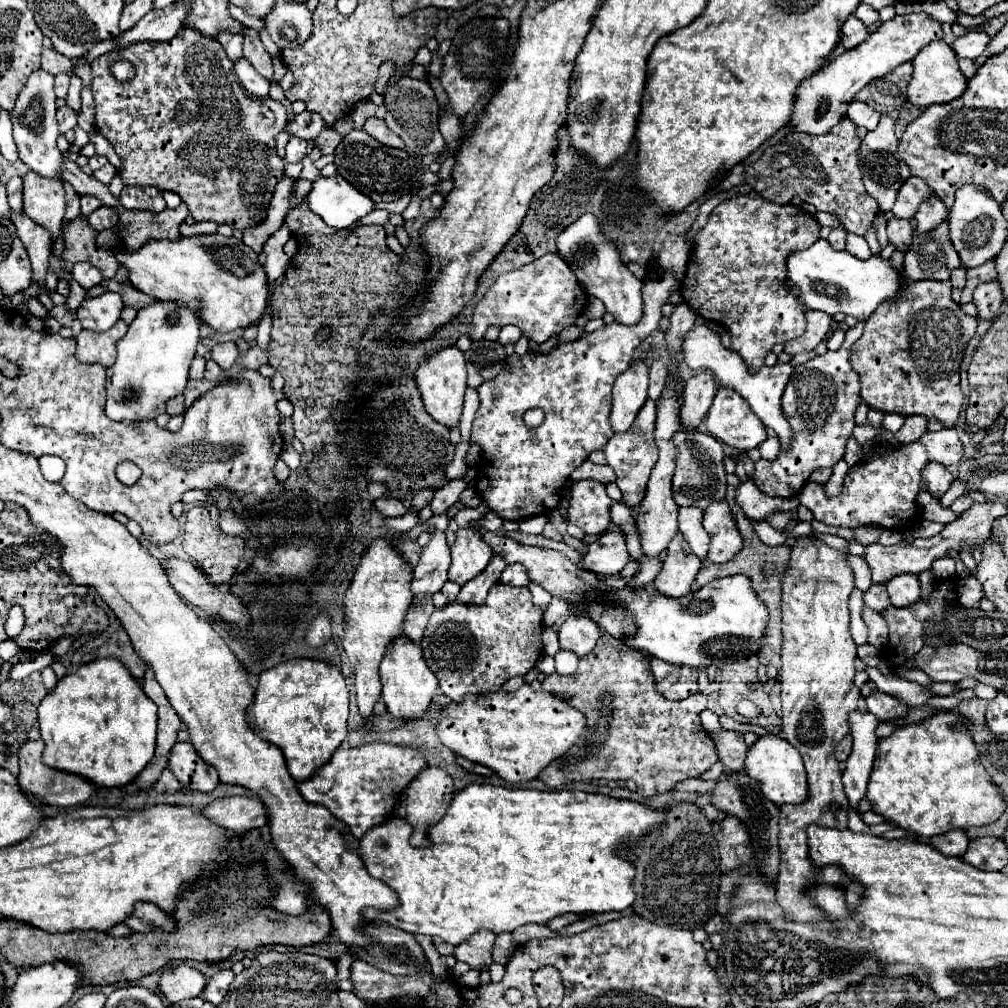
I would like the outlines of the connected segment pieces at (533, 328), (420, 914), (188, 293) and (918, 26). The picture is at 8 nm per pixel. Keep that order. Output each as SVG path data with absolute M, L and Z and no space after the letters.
M545 254L535 262L497 278L497 282L489 288L489 292L479 300L475 308L469 338L473 342L479 342L485 338L489 326L503 328L507 324L513 324L523 330L527 340L543 344L549 338L559 336L563 328L571 326L581 310L581 288L575 280L575 274L571 274L567 262L561 260L557 254Z
M467 784L465 788L461 788L459 792L453 794L451 804L445 812L445 816L427 828L427 838L431 840L431 846L427 848L415 848L409 844L409 838L413 834L413 826L405 820L405 818L391 818L385 820L377 826L373 826L361 840L359 840L359 856L367 868L367 872L379 880L383 880L387 886L391 886L397 896L399 896L399 906L391 908L391 910L373 910L373 908L365 908L363 910L363 918L367 922L385 922L391 924L395 928L401 928L405 932L411 934L427 934L427 936L439 936L443 938L447 944L457 946L461 940L467 940L471 934L475 934L481 928L487 928L495 934L499 932L513 932L515 928L529 924L529 922L537 922L537 924L545 924L547 920L555 918L555 916L563 916L567 912L611 912L611 910L625 910L633 904L635 900L635 892L633 892L633 876L635 876L635 866L631 862L627 862L621 856L615 856L613 852L619 850L619 844L625 840L627 844L631 844L635 838L643 836L645 832L649 832L651 826L661 824L661 820L665 820L665 810L659 808L649 808L645 804L637 804L631 800L615 800L603 794L587 794L587 792L571 792L571 790L561 790L561 792L539 792L539 790L527 790L527 788L503 788L503 786L491 786L491 784Z
M197 234L177 240L147 240L139 250L117 246L113 254L127 268L131 286L157 300L185 302L193 310L199 310L203 322L217 332L257 324L265 312L269 298L267 276L257 254L235 236Z
M925 12L895 16L893 20L881 24L877 32L873 32L863 44L833 58L827 66L823 66L799 84L795 92L795 106L787 122L789 132L801 132L811 136L827 134L839 120L845 118L847 108L853 102L853 96L863 86L867 86L873 78L891 72L895 66L911 62L923 46L927 46L933 40L939 40L941 34L941 24Z

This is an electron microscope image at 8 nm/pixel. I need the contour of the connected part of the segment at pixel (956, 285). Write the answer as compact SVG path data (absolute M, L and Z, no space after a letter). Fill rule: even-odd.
M955 268L955 272L951 272L951 284L953 284L953 292L951 292L951 296L953 296L953 300L955 302L959 302L959 296L961 296L961 290L963 290L963 286L965 286L965 268Z

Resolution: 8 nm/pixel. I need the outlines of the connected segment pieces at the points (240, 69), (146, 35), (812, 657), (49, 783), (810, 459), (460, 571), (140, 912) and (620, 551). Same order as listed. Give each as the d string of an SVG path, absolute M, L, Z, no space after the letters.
M239 58L235 62L235 74L237 74L241 86L251 96L257 96L257 98L267 98L269 96L269 80L263 78L259 72L255 72L255 68L245 58Z
M171 4L161 10L151 10L139 24L127 32L123 32L117 38L117 50L125 48L127 44L135 42L167 42L171 40L181 28L183 28L183 18L187 18L189 8L187 6L177 6Z
M809 536L795 538L791 544L791 560L787 572L783 574L783 596L781 596L781 612L783 612L783 650L781 650L781 700L783 700L783 732L785 740L793 744L799 754L803 756L807 768L807 782L809 782L809 798L803 804L785 804L779 812L779 850L781 850L781 864L779 864L779 878L777 878L777 900L785 910L787 918L793 922L803 924L817 924L823 930L833 932L835 926L825 920L823 912L815 908L813 900L807 896L809 880L819 882L843 882L845 876L837 866L827 866L823 870L815 870L809 860L809 846L807 846L807 826L819 824L827 828L847 828L847 808L849 800L843 792L841 784L841 770L839 762L833 756L835 744L849 734L849 714L857 708L859 688L853 684L855 676L855 658L857 646L849 632L849 594L853 592L853 570L847 564L847 554L827 546L825 542Z
M27 740L21 748L19 748L19 788L21 792L25 792L27 796L33 796L37 802L45 804L45 806L59 806L59 808L71 808L77 804L87 802L93 794L95 794L95 786L91 786L91 782L83 780L81 776L75 774L61 774L53 768L47 768L41 762L41 752L43 752L43 742L41 740Z
M863 324L849 328L845 342L837 352L827 352L815 360L797 366L787 382L781 398L783 414L791 424L793 442L789 450L781 450L775 460L755 462L753 482L771 498L795 498L809 476L823 466L835 466L843 454L847 438L855 428L855 410L859 406L859 374L849 364L849 350L861 336Z
M461 528L457 530L457 538L451 546L451 568L449 568L449 580L457 584L465 584L477 574L485 570L493 556L491 546L481 538L479 532L473 528Z
M137 904L133 916L125 922L133 932L151 932L151 930L163 930L163 932L175 932L173 920L155 904Z
M617 528L589 544L589 550L583 558L583 568L595 574L617 574L629 560L631 556L625 548L625 534Z

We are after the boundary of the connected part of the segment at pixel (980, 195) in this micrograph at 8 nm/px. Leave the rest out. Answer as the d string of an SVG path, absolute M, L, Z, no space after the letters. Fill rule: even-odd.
M967 184L955 194L955 204L949 210L949 230L961 264L975 268L995 258L1007 240L1007 220L1001 214L1001 206L995 202L991 192L979 184Z

